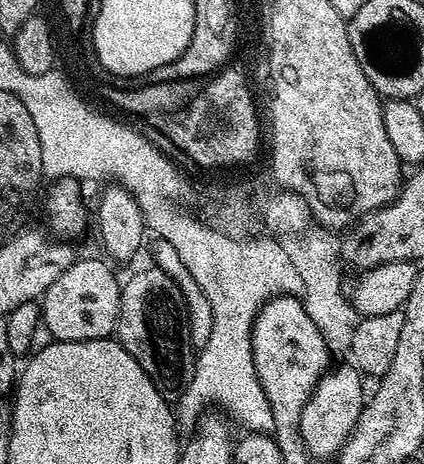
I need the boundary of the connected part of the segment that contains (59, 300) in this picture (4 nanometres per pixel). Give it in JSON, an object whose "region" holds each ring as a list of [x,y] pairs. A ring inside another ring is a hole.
{"region":[[[81,259],[74,260],[73,265],[67,267],[67,271],[63,271],[63,275],[59,275],[59,279],[55,279],[55,283],[51,283],[51,287],[47,287],[45,296],[40,302],[43,323],[49,328],[53,338],[59,341],[100,341],[108,338],[117,327],[117,316],[119,315],[119,307],[121,306],[121,286],[122,282],[120,280],[117,281],[116,275],[113,274],[103,262],[81,261]]]}

